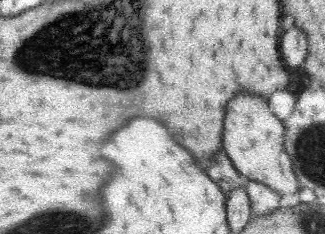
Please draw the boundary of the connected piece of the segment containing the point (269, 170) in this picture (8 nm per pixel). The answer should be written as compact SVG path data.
M236 94L236 98L226 104L222 150L244 180L264 184L279 196L294 194L300 186L283 147L284 132L283 123L268 110L264 100Z

